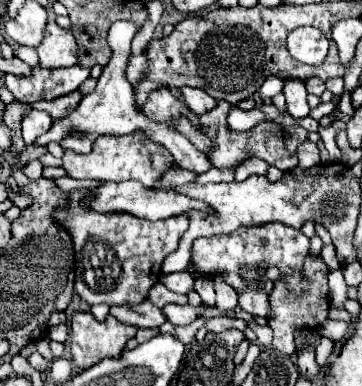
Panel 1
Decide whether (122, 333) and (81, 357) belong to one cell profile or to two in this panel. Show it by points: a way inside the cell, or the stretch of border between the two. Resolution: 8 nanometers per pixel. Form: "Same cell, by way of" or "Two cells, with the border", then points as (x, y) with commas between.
Same cell, by way of (96, 339)

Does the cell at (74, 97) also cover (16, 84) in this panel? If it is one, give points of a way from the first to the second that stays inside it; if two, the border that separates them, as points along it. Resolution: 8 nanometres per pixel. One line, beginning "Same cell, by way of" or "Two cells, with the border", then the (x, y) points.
Two cells, with the border (30, 106), (40, 100), (53, 100), (58, 98), (58, 96), (64, 96), (64, 94), (79, 90)

